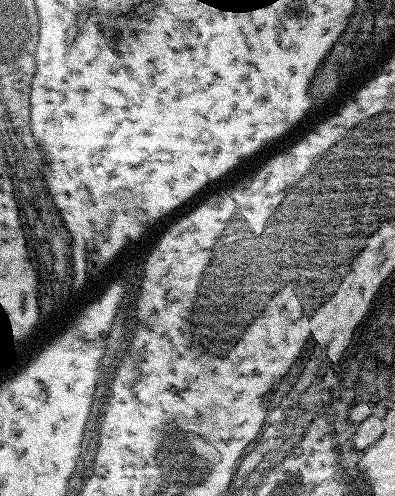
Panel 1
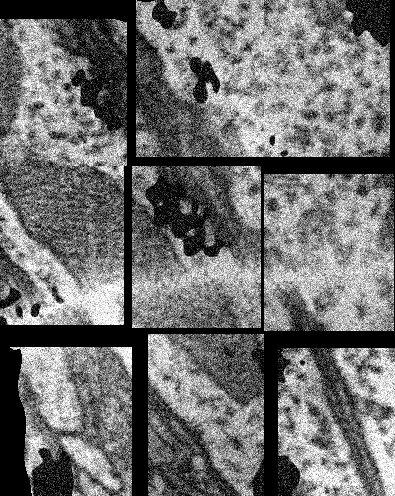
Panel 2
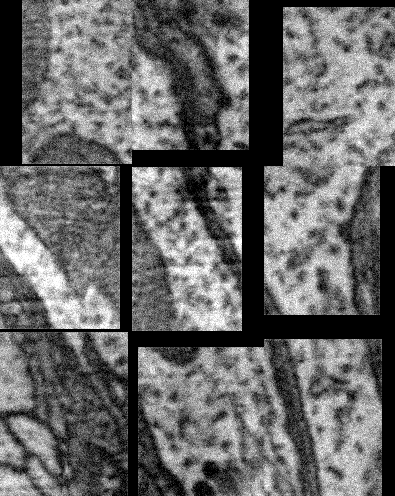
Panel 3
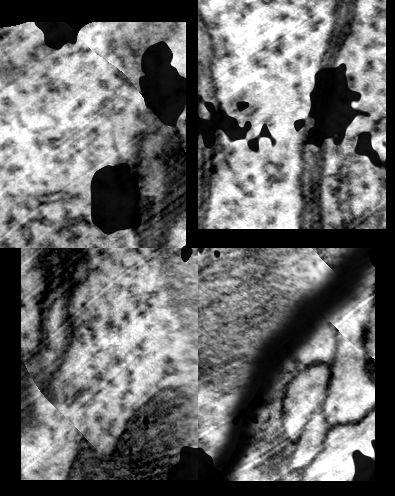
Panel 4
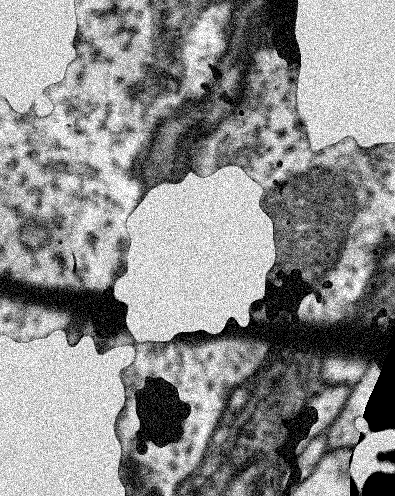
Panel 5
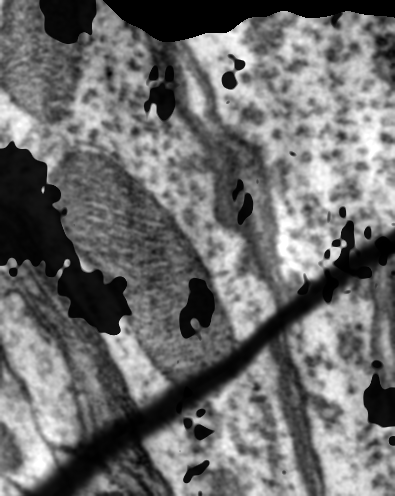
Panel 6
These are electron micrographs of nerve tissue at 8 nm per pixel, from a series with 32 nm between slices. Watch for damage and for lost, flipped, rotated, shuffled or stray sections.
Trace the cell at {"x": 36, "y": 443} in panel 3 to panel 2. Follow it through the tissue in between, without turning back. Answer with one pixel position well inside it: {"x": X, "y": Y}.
{"x": 92, "y": 459}

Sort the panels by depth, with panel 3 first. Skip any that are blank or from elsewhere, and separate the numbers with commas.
3, 5, 4, 6, 2, 1

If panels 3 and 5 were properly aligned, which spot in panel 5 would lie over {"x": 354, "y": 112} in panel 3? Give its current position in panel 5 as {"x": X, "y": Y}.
{"x": 36, "y": 152}

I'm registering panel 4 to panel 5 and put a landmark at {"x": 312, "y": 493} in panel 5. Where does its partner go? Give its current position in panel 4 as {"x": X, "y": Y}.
{"x": 323, "y": 472}

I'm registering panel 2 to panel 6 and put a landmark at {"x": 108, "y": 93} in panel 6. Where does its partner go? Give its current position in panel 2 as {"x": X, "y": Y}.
{"x": 52, "y": 104}

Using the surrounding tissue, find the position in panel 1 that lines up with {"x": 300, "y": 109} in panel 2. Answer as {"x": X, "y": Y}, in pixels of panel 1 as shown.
{"x": 133, "y": 104}

